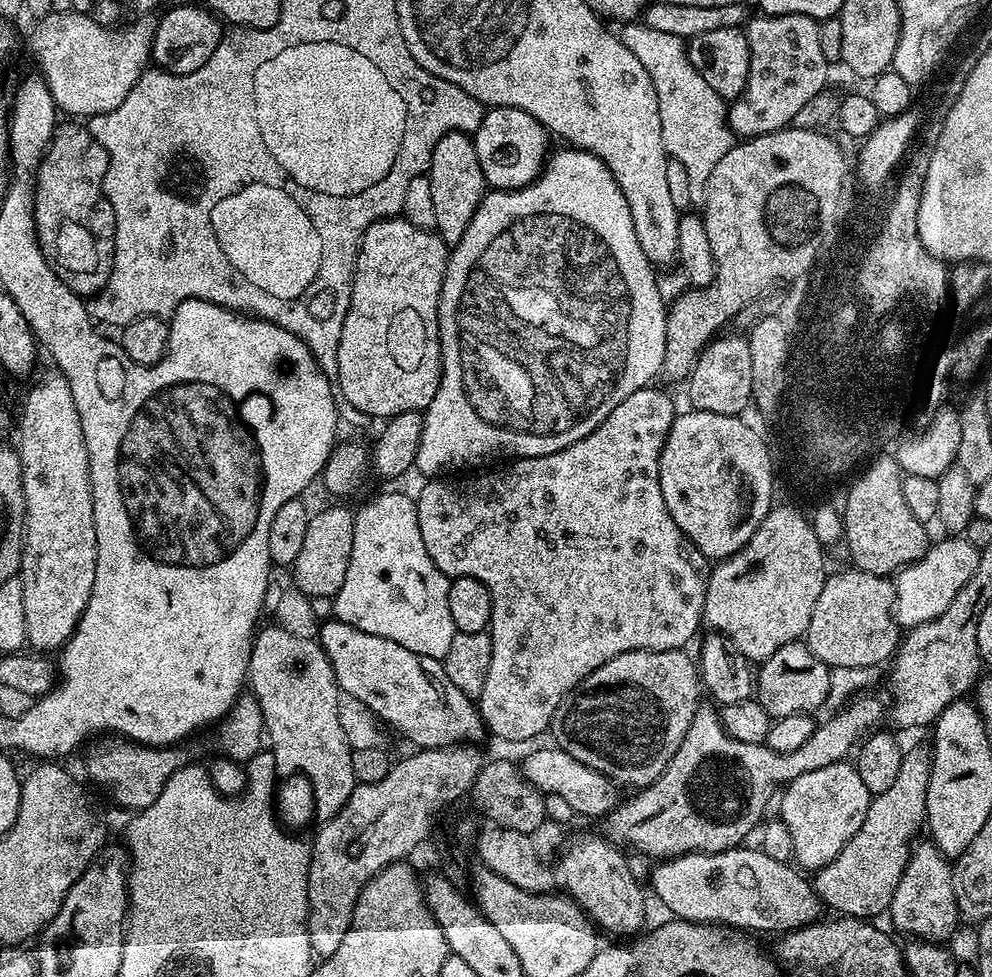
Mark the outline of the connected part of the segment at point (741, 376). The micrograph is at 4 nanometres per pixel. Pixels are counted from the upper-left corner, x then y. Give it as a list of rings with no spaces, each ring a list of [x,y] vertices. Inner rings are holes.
[[[717,335],[711,344],[704,347],[686,387],[695,411],[740,416],[743,408],[752,400],[754,362],[750,358],[749,341],[744,336],[724,335]]]

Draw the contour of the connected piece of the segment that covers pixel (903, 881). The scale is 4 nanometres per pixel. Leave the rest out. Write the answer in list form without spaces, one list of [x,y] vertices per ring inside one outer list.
[[[931,839],[922,840],[912,845],[906,870],[902,870],[902,878],[898,878],[898,890],[894,890],[887,915],[892,916],[892,924],[898,931],[912,936],[908,938],[920,942],[948,942],[944,940],[955,934],[958,921],[956,895],[952,889],[952,868]]]

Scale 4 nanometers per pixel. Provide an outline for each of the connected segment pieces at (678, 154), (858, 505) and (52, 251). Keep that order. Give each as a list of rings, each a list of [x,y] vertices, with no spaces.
[[[628,22],[619,29],[620,41],[646,66],[660,99],[662,142],[669,157],[684,167],[693,186],[707,185],[710,174],[722,156],[730,151],[734,133],[729,127],[726,101],[706,82],[706,78],[692,62],[686,40],[682,36],[650,30],[643,22]]]
[[[895,455],[880,456],[868,466],[856,476],[861,475],[849,486],[844,500],[844,540],[859,571],[888,576],[921,560],[928,553],[930,539],[924,529],[927,527],[914,518],[914,510],[906,506],[900,463]]]
[[[53,139],[34,175],[36,238],[58,278],[81,294],[96,294],[107,284],[116,253],[116,219],[104,196],[108,152],[91,139]]]

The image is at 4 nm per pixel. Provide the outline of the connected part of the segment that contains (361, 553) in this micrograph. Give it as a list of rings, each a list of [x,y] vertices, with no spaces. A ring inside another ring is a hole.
[[[384,492],[374,497],[361,512],[355,513],[355,523],[345,581],[334,597],[335,619],[366,634],[390,638],[390,642],[398,642],[398,646],[406,646],[406,650],[414,650],[414,654],[426,654],[443,661],[457,633],[456,620],[452,617],[452,580],[433,562],[426,550],[426,542],[422,540],[422,530],[418,524],[415,499],[411,495],[403,496],[400,492]],[[402,582],[404,586],[412,586],[404,590],[404,600],[402,590],[394,590],[394,584],[402,586]]]

